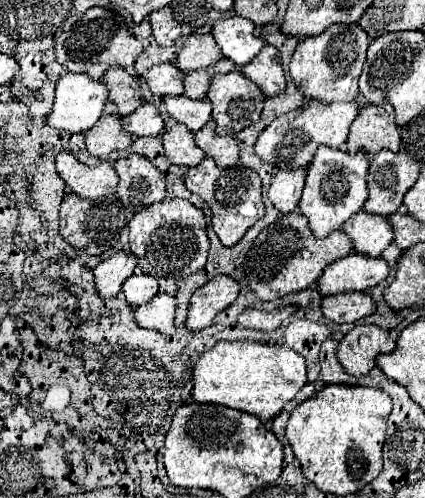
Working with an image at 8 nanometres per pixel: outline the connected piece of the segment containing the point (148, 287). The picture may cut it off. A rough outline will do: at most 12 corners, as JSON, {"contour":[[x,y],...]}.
{"contour":[[136,270],[122,284],[126,302],[136,306],[158,294],[158,280]]}

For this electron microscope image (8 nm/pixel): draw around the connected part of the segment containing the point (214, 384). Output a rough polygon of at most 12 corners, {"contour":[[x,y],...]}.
{"contour":[[218,342],[192,398],[272,420],[306,384],[304,358]]}

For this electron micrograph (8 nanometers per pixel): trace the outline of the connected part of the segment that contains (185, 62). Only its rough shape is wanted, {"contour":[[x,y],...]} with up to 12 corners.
{"contour":[[210,34],[186,38],[176,64],[182,72],[222,58]]}

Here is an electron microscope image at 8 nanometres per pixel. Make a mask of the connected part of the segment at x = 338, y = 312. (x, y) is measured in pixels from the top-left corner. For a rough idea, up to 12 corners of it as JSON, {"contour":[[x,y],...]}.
{"contour":[[366,292],[322,298],[328,320],[344,324],[370,316],[376,302]]}

